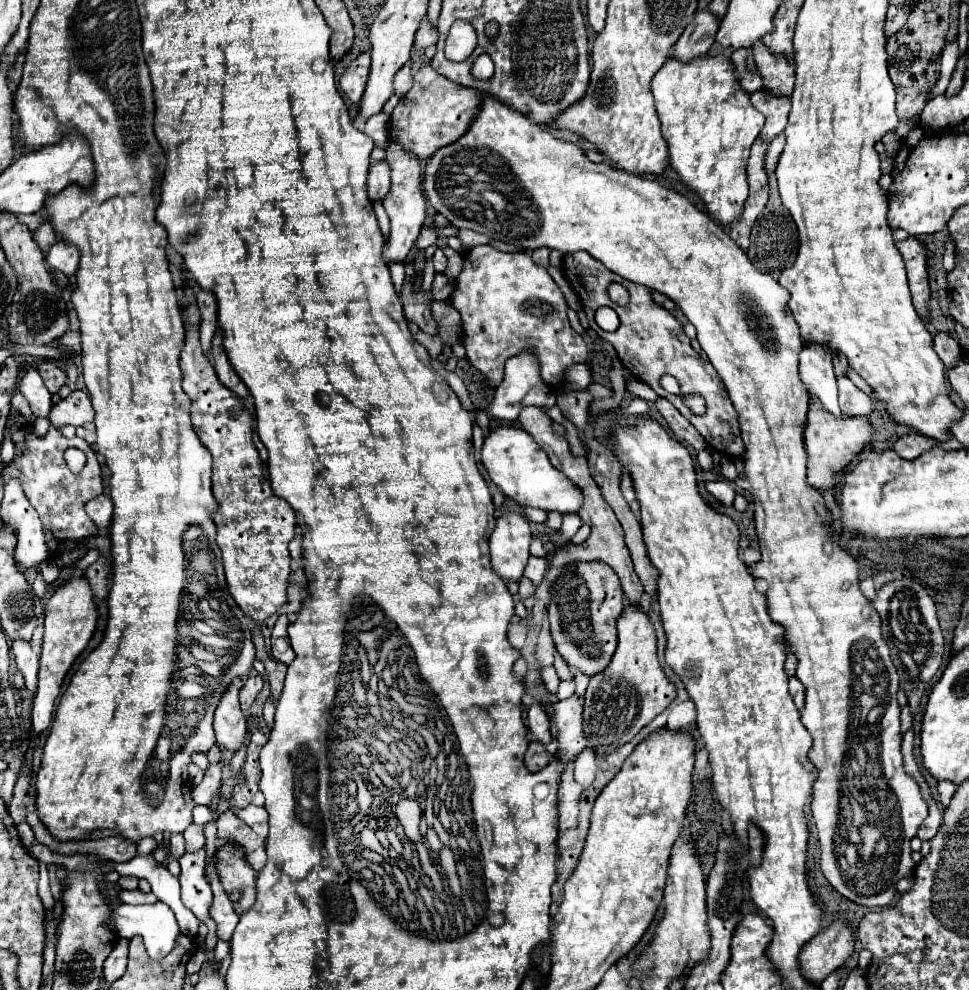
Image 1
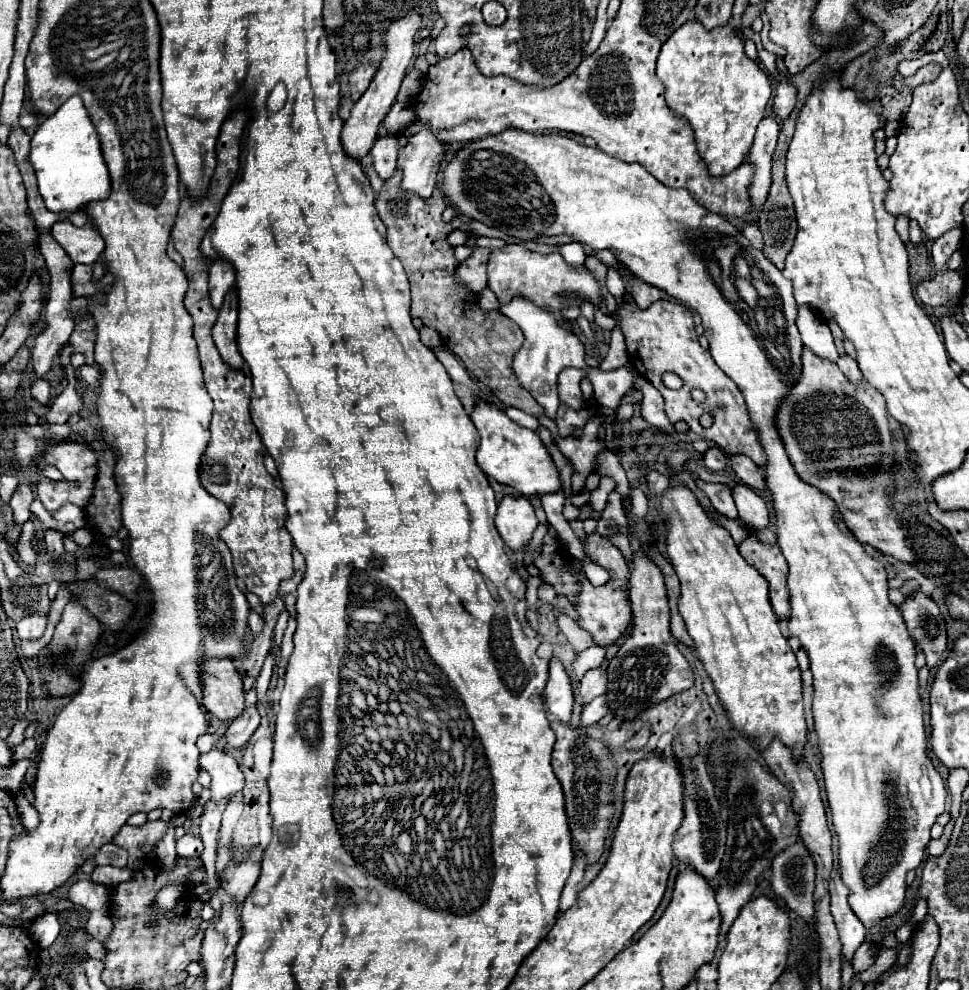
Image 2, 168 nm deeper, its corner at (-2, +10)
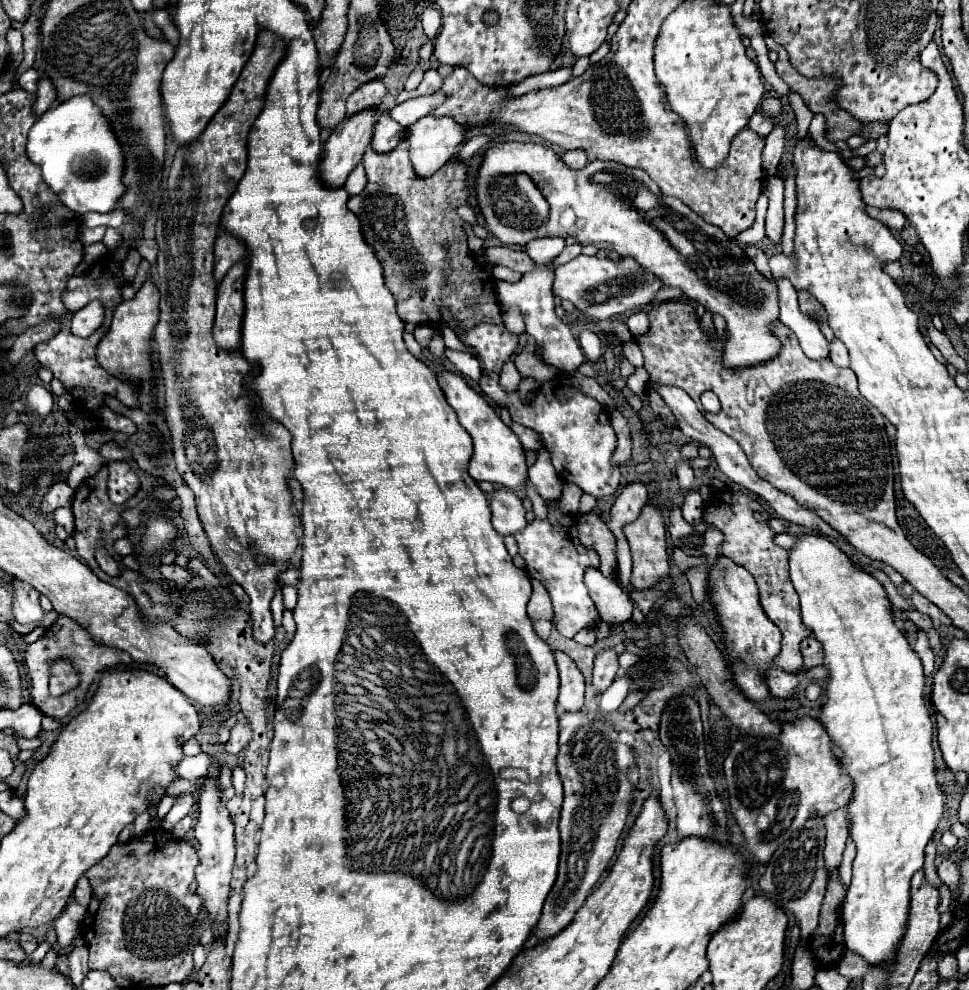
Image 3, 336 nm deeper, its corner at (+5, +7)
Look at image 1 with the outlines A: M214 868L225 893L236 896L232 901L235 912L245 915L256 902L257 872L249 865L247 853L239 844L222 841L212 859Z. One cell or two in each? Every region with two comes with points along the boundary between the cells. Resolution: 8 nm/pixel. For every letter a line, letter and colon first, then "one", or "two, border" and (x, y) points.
A: one

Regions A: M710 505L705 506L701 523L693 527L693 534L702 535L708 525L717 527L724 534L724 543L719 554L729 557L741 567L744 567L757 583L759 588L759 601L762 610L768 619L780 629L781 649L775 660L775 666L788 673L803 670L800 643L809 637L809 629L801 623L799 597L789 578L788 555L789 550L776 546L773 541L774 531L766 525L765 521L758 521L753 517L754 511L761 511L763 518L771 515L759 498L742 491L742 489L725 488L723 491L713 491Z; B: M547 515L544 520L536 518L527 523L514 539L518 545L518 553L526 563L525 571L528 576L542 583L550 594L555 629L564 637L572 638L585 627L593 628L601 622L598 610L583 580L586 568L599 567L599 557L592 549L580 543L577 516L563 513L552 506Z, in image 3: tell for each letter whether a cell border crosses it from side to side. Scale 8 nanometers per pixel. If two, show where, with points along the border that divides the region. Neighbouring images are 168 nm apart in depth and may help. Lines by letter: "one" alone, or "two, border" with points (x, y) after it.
A: one
B: one

